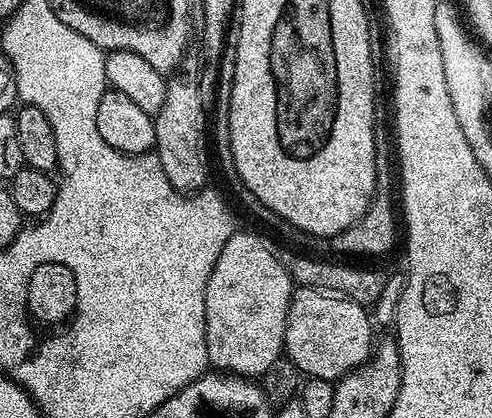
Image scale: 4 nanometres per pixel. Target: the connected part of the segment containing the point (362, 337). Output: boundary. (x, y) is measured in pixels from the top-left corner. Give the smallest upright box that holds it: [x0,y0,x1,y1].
[283,287,373,382]

